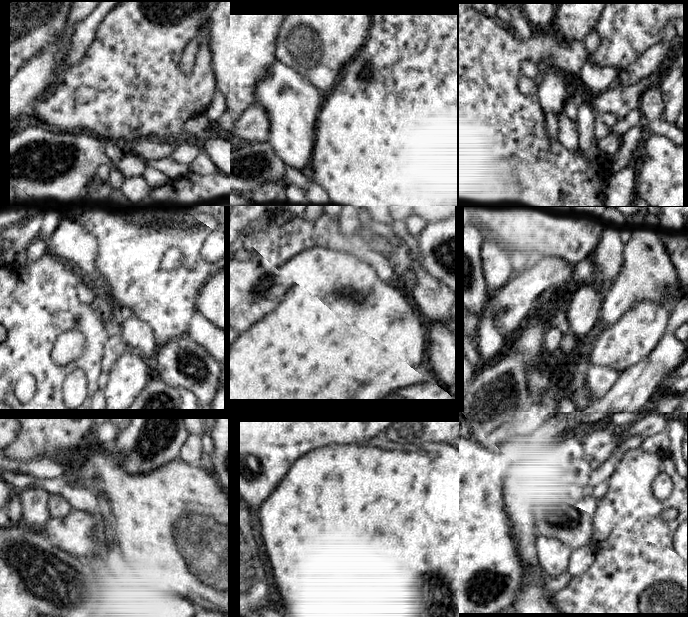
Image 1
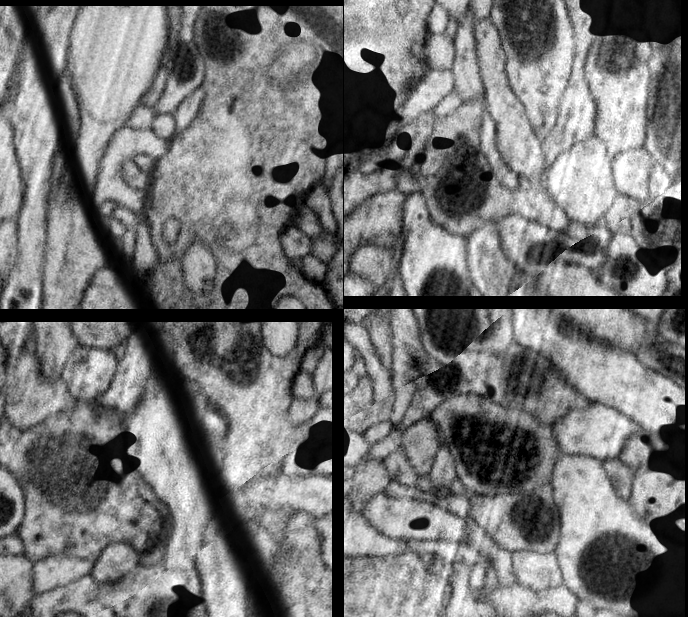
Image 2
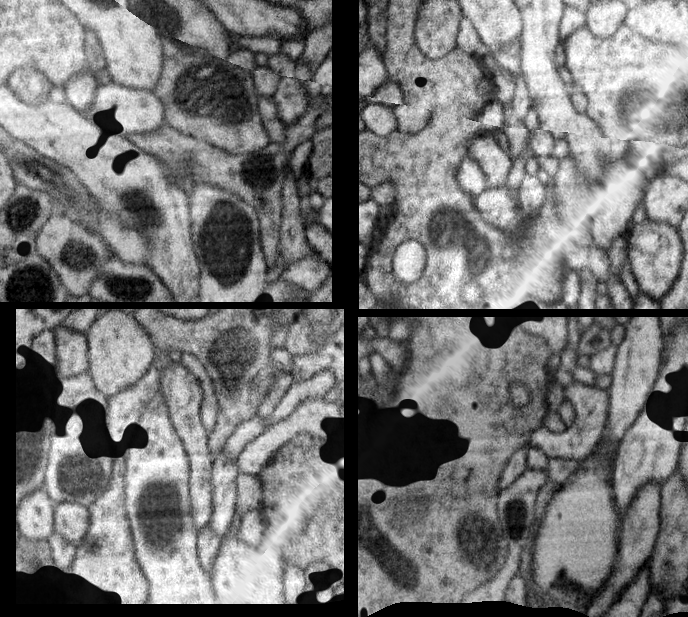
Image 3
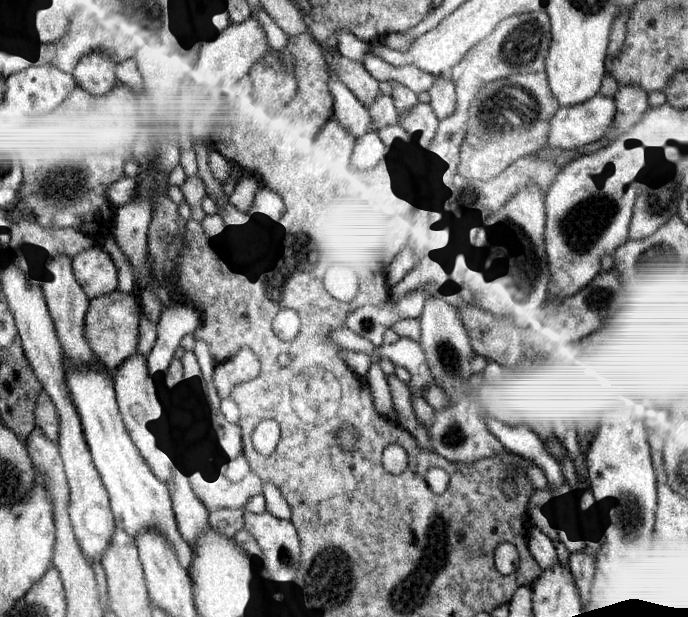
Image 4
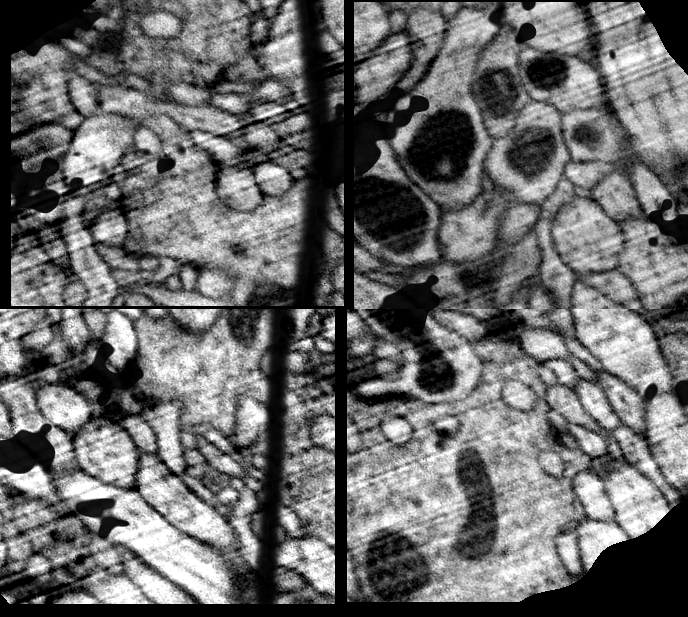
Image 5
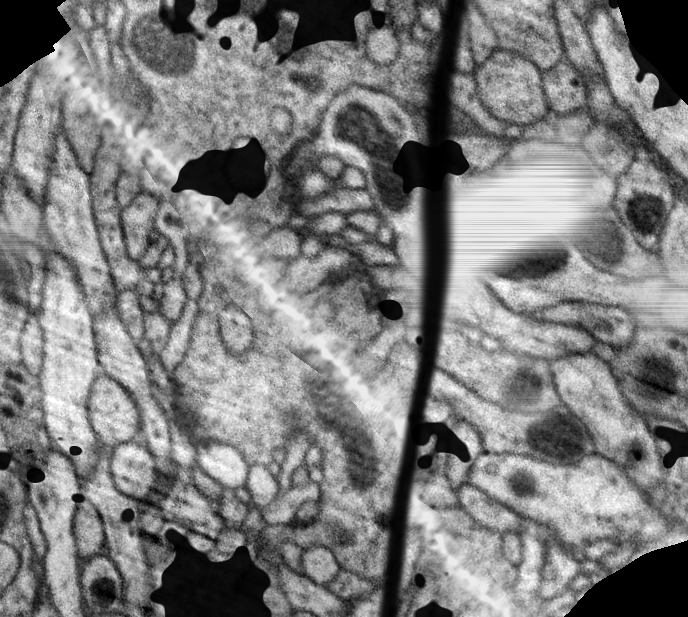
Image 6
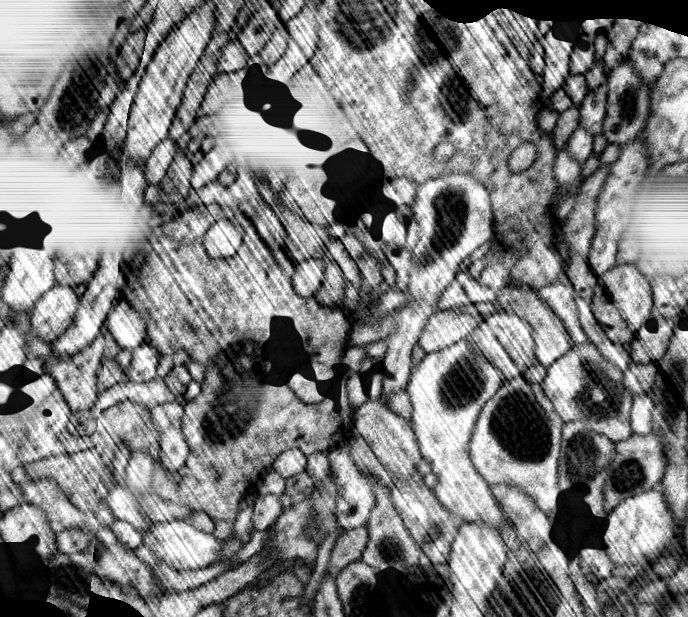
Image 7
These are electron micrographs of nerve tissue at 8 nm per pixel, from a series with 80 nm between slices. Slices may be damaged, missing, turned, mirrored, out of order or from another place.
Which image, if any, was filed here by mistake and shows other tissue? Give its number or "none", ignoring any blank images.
1

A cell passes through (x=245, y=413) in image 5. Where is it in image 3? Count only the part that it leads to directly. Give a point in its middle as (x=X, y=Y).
(x=552, y=325)

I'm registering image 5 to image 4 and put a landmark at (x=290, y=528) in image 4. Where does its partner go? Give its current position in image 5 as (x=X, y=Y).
(x=321, y=542)

